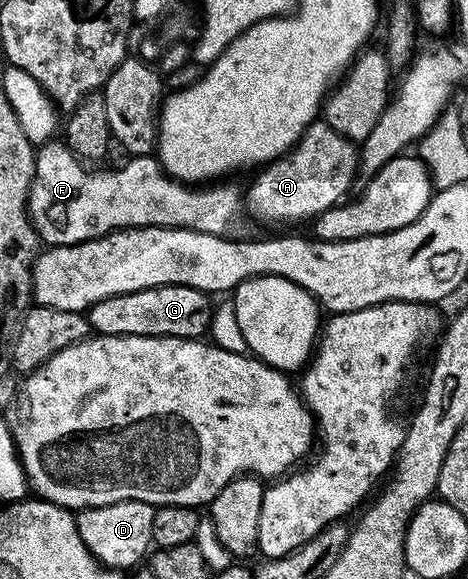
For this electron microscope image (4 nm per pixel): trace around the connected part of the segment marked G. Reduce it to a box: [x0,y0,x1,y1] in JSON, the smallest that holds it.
[88,284,215,340]

